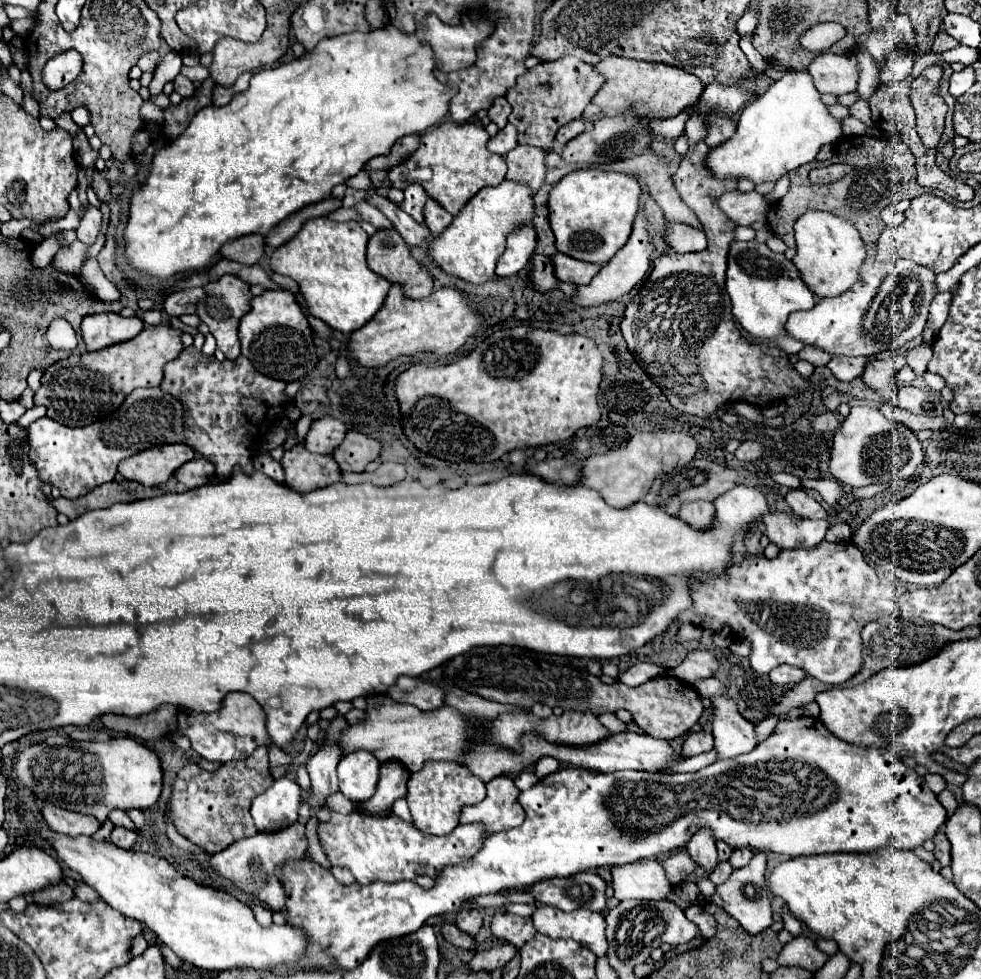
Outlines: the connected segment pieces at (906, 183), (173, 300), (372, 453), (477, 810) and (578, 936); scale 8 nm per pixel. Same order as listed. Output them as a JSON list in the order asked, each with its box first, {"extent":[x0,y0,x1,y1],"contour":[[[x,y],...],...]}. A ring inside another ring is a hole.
[{"extent":[768,136,926,248],"contour":[[[846,136],[834,146],[834,164],[840,164],[840,162],[850,164],[852,172],[846,174],[842,180],[828,186],[816,186],[808,180],[810,170],[822,166],[816,160],[788,174],[792,180],[788,194],[782,200],[774,202],[768,212],[770,230],[776,236],[780,236],[786,242],[786,246],[794,248],[794,222],[808,210],[830,210],[834,214],[842,214],[842,218],[850,218],[858,226],[862,240],[866,244],[876,242],[876,238],[884,230],[884,220],[880,212],[888,204],[900,202],[904,198],[912,200],[918,194],[926,192],[926,188],[918,186],[916,182],[914,156],[908,152],[908,148],[902,142],[898,144],[898,154],[896,154],[896,144],[890,140],[882,140],[874,136]]]},{"extent":[164,288,206,316],"contour":[[[186,288],[170,294],[164,302],[164,310],[170,316],[182,316],[182,314],[194,314],[196,312],[196,302],[204,298],[206,292],[204,288]]]},{"extent":[332,430,382,472],"contour":[[[352,430],[346,434],[344,442],[332,452],[332,458],[344,472],[364,472],[366,464],[380,456],[380,450],[382,444],[376,438]]]},{"extent":[460,776,524,834],"contour":[[[510,776],[492,778],[486,784],[486,790],[488,794],[482,802],[462,808],[460,824],[478,822],[484,824],[486,834],[492,834],[500,830],[510,830],[524,822],[524,810],[518,804],[520,790]]]},{"extent":[532,904,608,958],"contour":[[[540,904],[532,920],[540,934],[546,934],[550,938],[572,938],[592,950],[598,958],[606,958],[608,940],[604,934],[606,922],[602,914],[590,912],[588,908],[564,912],[560,908]]]}]

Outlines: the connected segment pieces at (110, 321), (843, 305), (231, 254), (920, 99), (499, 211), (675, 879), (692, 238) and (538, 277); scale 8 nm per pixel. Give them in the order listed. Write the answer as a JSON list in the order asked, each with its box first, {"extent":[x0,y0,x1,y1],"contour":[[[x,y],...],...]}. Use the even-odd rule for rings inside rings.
[{"extent":[82,312,144,352],"contour":[[[114,312],[92,314],[82,320],[82,338],[90,352],[108,348],[118,342],[126,342],[138,336],[144,328],[144,322],[138,316],[124,318]]]},{"extent":[786,262,886,356],"contour":[[[878,262],[864,264],[864,270],[860,270],[858,282],[850,290],[846,290],[834,298],[818,298],[818,302],[812,310],[790,314],[790,318],[786,322],[786,330],[790,330],[790,334],[794,334],[794,338],[798,338],[806,344],[820,346],[826,352],[830,352],[832,356],[838,356],[838,354],[872,356],[872,354],[876,354],[878,346],[870,346],[870,338],[862,336],[862,320],[866,316],[866,310],[870,308],[874,294],[878,292],[880,284],[884,282],[884,278],[886,278],[886,274],[880,272]]]},{"extent":[220,234,264,264],"contour":[[[250,234],[236,238],[234,242],[228,242],[220,254],[240,264],[256,264],[264,256],[264,236]]]},{"extent":[910,65,946,148],"contour":[[[941,65],[928,67],[912,82],[910,100],[916,110],[918,134],[928,148],[936,148],[944,130],[946,102],[937,92],[943,74]]]},{"extent":[430,180,534,284],"contour":[[[504,180],[498,186],[482,188],[466,208],[454,218],[454,222],[430,242],[430,254],[442,270],[452,276],[460,276],[472,284],[484,284],[496,276],[496,260],[506,250],[508,234],[530,226],[534,220],[534,194],[530,186]]]},{"extent":[662,848,698,886],"contour":[[[682,848],[682,850],[674,852],[672,856],[664,858],[664,860],[662,860],[662,866],[664,866],[666,876],[670,878],[670,882],[672,882],[674,886],[678,886],[680,882],[684,882],[684,880],[698,868],[696,860],[690,858],[690,854],[688,854],[686,848]]]},{"extent":[666,224,708,252],"contour":[[[668,224],[666,228],[666,242],[676,252],[702,252],[706,250],[708,242],[704,238],[704,232],[690,228],[686,224]]]},{"extent":[532,254,560,292],"contour":[[[540,254],[534,256],[534,262],[532,262],[532,286],[536,290],[540,290],[540,292],[550,292],[550,290],[560,286],[548,256],[540,256]]]}]

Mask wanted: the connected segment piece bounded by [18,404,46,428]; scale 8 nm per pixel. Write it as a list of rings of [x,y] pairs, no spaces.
[[[36,404],[34,408],[26,410],[26,414],[24,414],[24,416],[18,420],[18,424],[26,428],[26,426],[30,426],[34,420],[38,420],[38,418],[42,418],[42,416],[46,416],[46,410],[44,410],[42,406],[38,406],[38,404]]]

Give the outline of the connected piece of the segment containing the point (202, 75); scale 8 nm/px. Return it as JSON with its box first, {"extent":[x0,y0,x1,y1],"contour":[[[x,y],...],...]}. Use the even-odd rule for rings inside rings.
{"extent":[180,66,210,82],"contour":[[[182,66],[182,70],[180,70],[180,74],[184,74],[186,78],[190,78],[192,82],[204,82],[206,78],[210,78],[210,72],[208,72],[208,68],[206,66],[194,66],[194,68],[188,68],[188,66]]]}

